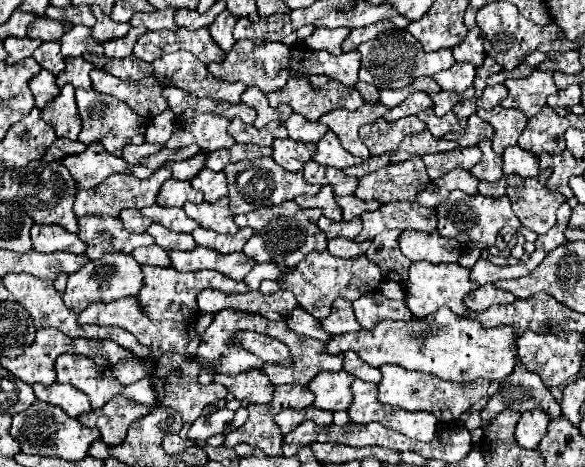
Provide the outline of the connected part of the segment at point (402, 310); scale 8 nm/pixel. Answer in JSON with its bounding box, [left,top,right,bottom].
[352,291,414,329]

